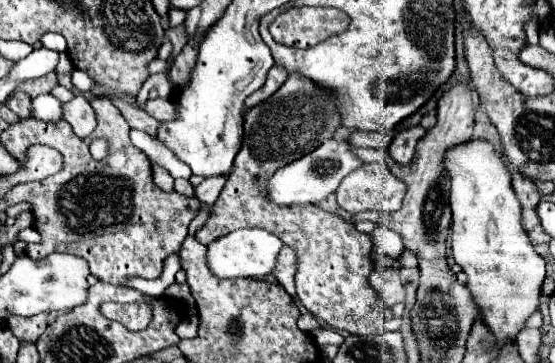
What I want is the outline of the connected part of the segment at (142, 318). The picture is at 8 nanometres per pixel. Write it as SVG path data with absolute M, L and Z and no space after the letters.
M103 302L101 314L105 318L121 322L129 330L145 330L151 322L149 302L131 302L131 304L117 304L117 302Z

